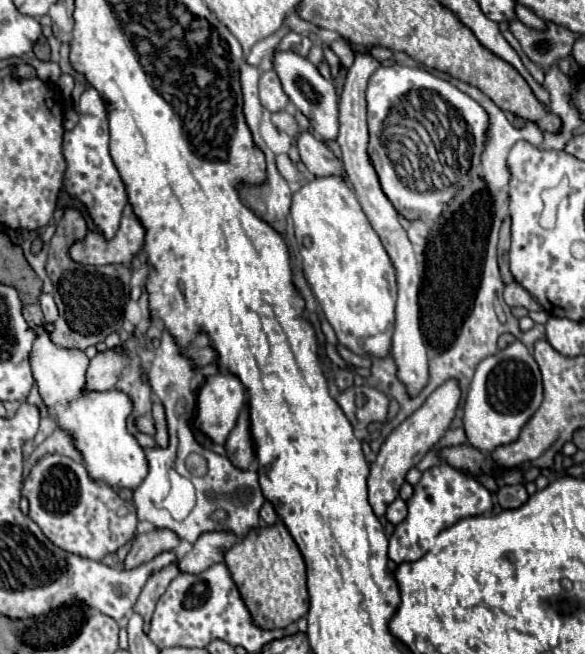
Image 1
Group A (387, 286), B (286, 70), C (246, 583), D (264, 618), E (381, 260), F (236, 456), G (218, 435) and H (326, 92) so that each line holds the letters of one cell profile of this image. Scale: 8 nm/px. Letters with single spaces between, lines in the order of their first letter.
A E
B H
C D
F
G

